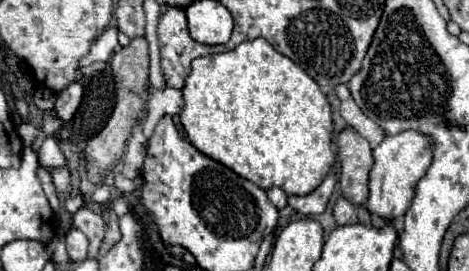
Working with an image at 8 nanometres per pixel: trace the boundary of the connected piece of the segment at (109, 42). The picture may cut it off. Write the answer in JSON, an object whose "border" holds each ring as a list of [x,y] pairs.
{"border":[[[107,28],[107,30],[101,34],[101,38],[93,44],[89,56],[85,56],[85,58],[81,60],[81,66],[85,68],[85,66],[89,66],[91,62],[107,60],[107,58],[115,52],[115,48],[119,46],[119,42],[117,42],[117,34],[119,34],[119,28]]]}

